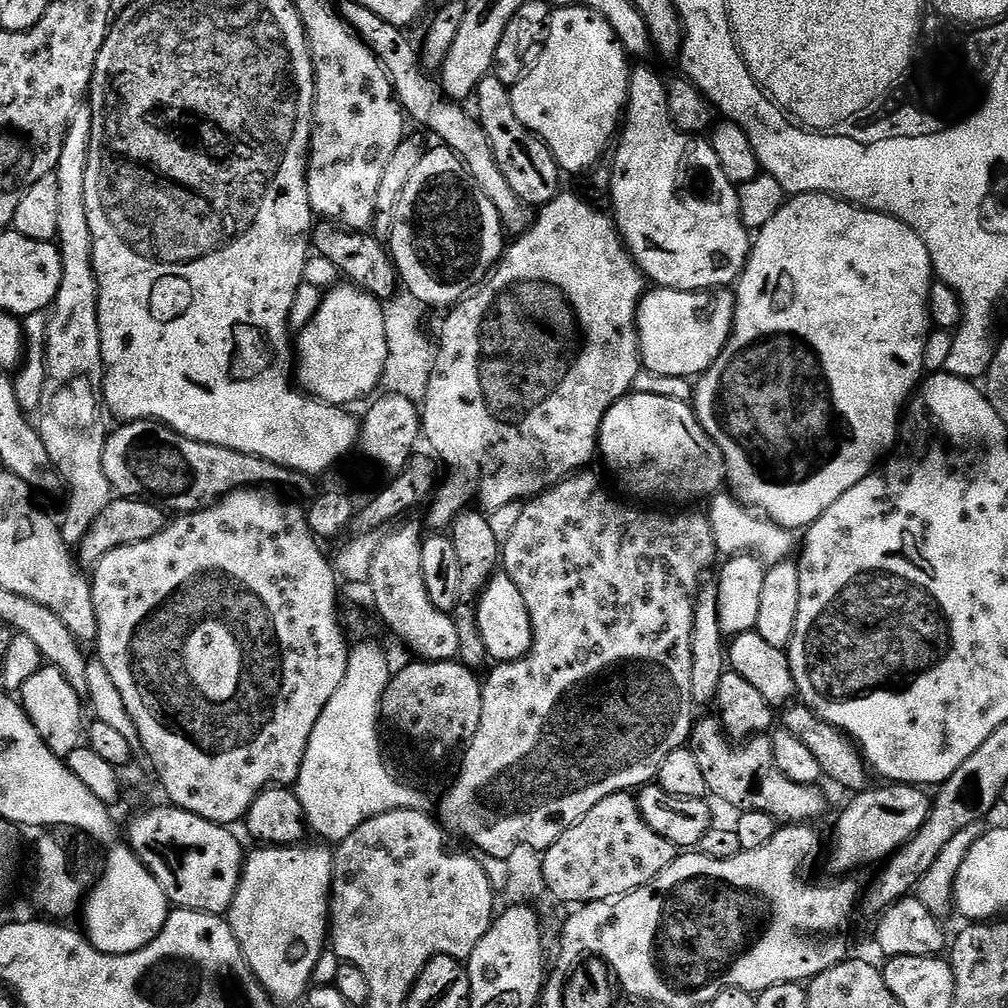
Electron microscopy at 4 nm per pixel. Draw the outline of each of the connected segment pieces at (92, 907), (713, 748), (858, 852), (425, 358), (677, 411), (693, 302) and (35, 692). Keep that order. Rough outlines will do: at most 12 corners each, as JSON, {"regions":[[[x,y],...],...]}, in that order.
{"regions":[[[127,843],[83,901],[98,951],[142,950],[168,895]],[[712,715],[690,747],[709,793],[781,825],[816,822],[823,787],[790,782],[771,735],[737,746]],[[885,783],[851,797],[828,864],[887,861],[932,813],[923,787]],[[407,290],[384,304],[383,387],[423,403],[436,365]],[[636,392],[610,406],[598,456],[624,484],[656,476],[711,498],[724,455],[689,402]],[[656,286],[636,312],[643,371],[703,376],[736,294]],[[40,668],[18,699],[54,755],[81,747],[82,696]]]}

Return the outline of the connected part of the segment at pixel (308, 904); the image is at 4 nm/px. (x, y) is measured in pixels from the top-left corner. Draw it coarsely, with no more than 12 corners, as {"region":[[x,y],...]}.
{"region":[[249,851],[226,913],[277,1005],[330,936],[334,852]]}

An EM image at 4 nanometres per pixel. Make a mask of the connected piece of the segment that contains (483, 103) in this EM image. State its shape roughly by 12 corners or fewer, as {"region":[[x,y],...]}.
{"region":[[482,78],[478,119],[521,205],[562,191],[560,163],[514,114],[509,85]]}

